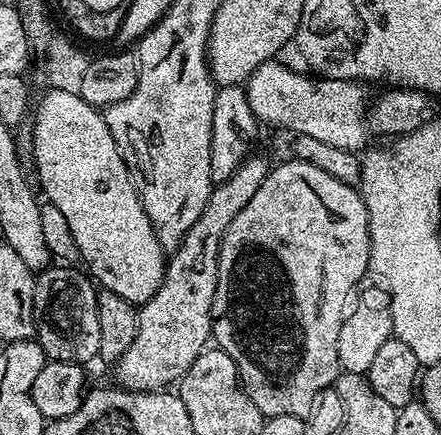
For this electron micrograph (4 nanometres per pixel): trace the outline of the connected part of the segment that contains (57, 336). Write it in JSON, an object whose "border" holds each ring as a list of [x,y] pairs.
{"border":[[[50,267],[36,274],[33,328],[48,360],[84,366],[99,351],[99,289],[84,272],[77,271],[73,267]]]}

